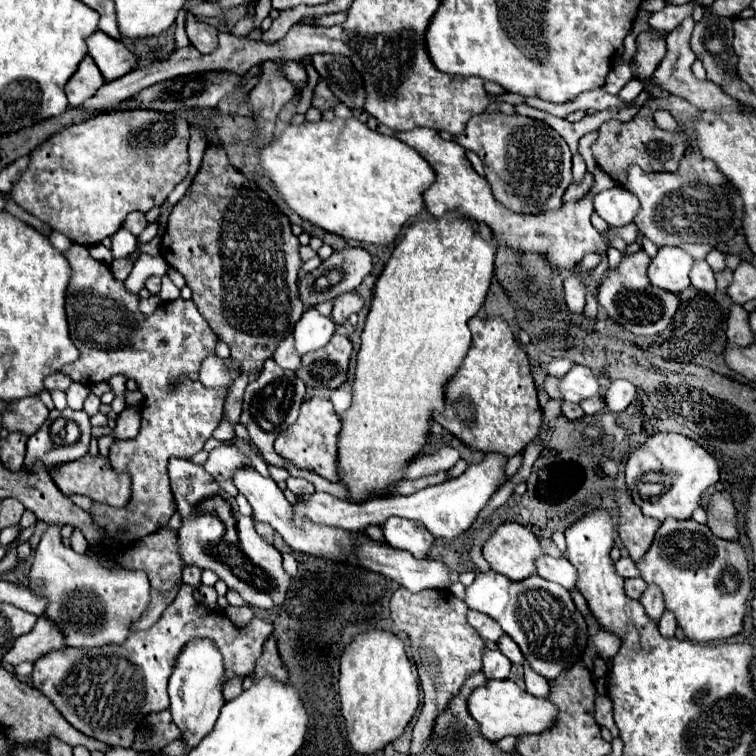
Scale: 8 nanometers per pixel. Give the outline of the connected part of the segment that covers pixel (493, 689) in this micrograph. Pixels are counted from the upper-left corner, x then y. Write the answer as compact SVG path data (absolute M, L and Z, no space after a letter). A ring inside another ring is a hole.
M490 680L486 686L476 688L468 698L468 712L480 724L480 732L488 740L502 740L506 736L542 734L556 724L558 708L548 698L538 698L522 690L512 680Z

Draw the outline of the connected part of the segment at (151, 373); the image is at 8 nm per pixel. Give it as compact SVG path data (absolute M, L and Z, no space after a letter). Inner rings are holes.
M72 244L64 256L72 266L72 280L66 292L66 314L70 338L80 350L80 358L66 364L60 372L86 386L122 374L138 384L146 406L141 409L138 436L132 440L118 440L110 446L112 468L116 472L128 472L132 480L130 502L124 508L92 502L92 508L88 510L94 524L104 530L104 538L100 544L88 548L86 556L92 556L96 562L104 564L104 568L114 570L120 566L112 560L116 554L164 528L176 512L176 500L168 480L168 460L192 458L198 454L222 420L222 392L204 388L192 380L182 380L182 374L198 372L202 360L214 354L218 336L212 332L204 316L200 316L192 300L178 298L174 302L164 302L154 314L144 316L138 308L138 294L128 292L124 282L116 280L106 264L88 254L88 248Z

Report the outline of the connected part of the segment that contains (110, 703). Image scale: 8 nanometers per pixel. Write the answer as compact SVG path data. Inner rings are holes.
M182 584L176 600L164 610L160 620L142 632L132 632L124 644L102 648L62 648L52 650L34 664L32 684L38 688L60 714L82 734L110 746L132 746L136 724L150 712L168 708L166 684L172 674L182 646L192 638L212 638L224 656L226 680L232 676L248 676L262 652L264 640L274 626L254 618L248 626L236 628L224 614L208 612L198 604L188 584Z

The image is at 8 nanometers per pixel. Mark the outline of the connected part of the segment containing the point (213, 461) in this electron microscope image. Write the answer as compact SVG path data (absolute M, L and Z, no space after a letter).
M226 444L218 450L212 450L206 464L204 464L206 472L210 472L216 482L230 494L236 496L238 488L232 484L232 472L236 472L236 468L254 468L250 458L236 446Z

